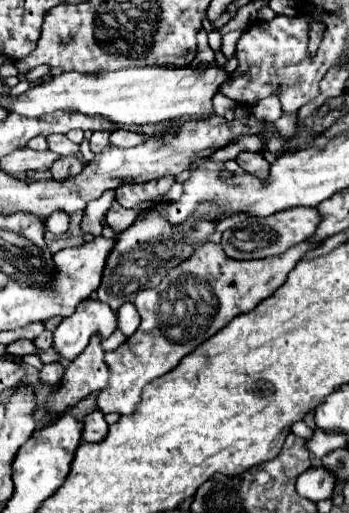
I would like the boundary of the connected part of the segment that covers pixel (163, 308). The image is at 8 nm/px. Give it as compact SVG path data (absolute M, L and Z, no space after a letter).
M303 241L303 243L287 249L283 253L283 257L275 255L275 257L253 259L253 261L231 259L225 255L223 247L215 245L215 243L205 243L205 245L197 247L197 251L193 251L193 255L189 259L185 259L183 263L179 263L177 267L167 271L167 275L161 279L161 283L157 287L149 287L149 289L143 289L137 293L135 307L141 315L141 325L139 325L137 333L133 337L129 337L121 347L105 353L105 363L111 371L111 375L109 375L109 385L97 395L99 409L103 413L113 413L113 411L117 411L121 415L133 413L137 403L141 401L141 389L147 383L151 383L153 379L157 379L157 377L169 373L173 367L177 367L185 355L189 355L197 345L201 345L203 341L213 337L233 317L255 309L263 299L271 297L287 281L289 271L293 271L293 267L307 255L307 251L311 251L319 245L321 243Z

